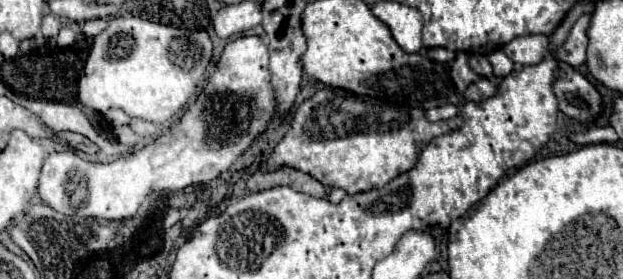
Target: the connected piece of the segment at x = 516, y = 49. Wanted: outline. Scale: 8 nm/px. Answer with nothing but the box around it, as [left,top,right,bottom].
[503,34,549,66]

